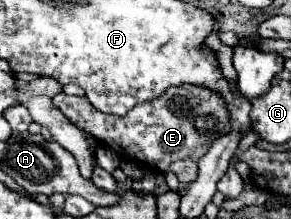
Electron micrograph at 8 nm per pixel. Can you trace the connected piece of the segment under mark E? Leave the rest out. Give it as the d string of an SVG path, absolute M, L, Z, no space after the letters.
M189 84L169 88L159 98L135 106L125 116L103 114L87 98L67 96L63 92L53 98L53 104L77 128L95 136L119 156L145 162L151 168L171 168L181 184L189 184L197 178L197 162L209 150L211 142L231 132L225 100L207 88Z

